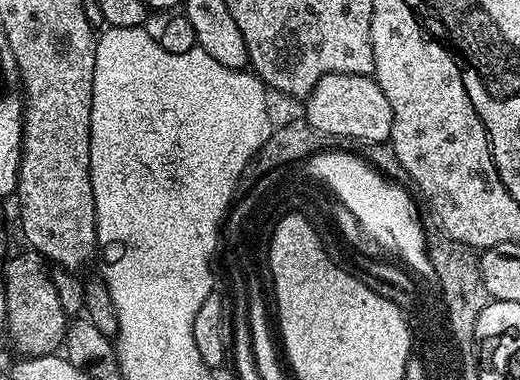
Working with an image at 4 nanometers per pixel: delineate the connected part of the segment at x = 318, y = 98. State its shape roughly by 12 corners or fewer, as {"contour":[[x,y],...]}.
{"contour":[[324,75],[304,100],[316,134],[390,142],[391,101],[368,75]]}

